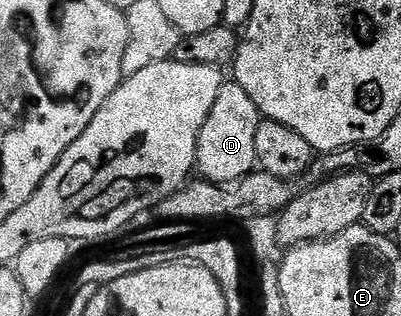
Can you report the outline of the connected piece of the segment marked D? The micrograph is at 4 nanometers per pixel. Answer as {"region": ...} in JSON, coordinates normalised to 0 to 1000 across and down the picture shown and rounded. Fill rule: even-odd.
{"region":[[[564,256],[536,304],[536,329],[526,329],[526,354],[506,380],[506,405],[491,446],[489,547],[509,573],[584,576],[616,551],[633,547],[641,525],[636,494],[636,418],[646,418],[646,392],[656,383],[646,342],[606,278],[586,256]]]}

